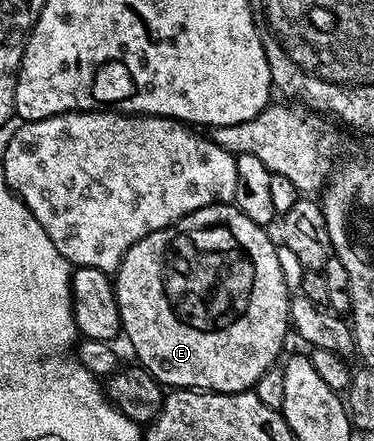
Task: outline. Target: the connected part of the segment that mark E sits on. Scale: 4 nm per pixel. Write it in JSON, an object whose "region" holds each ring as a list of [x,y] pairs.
{"region":[[[209,204],[184,218],[180,218],[167,228],[156,230],[145,236],[140,242],[132,245],[126,256],[118,267],[116,279],[114,280],[114,293],[118,299],[118,309],[122,319],[122,332],[124,340],[134,347],[138,355],[137,363],[145,368],[158,379],[158,383],[169,386],[174,390],[201,390],[203,392],[248,392],[253,389],[254,384],[264,374],[264,370],[275,367],[278,355],[281,357],[282,343],[286,340],[286,331],[289,333],[292,328],[290,318],[290,297],[291,290],[286,288],[284,276],[280,270],[280,263],[277,257],[276,245],[268,238],[263,225],[252,222],[241,212],[239,208],[229,204]]]}

